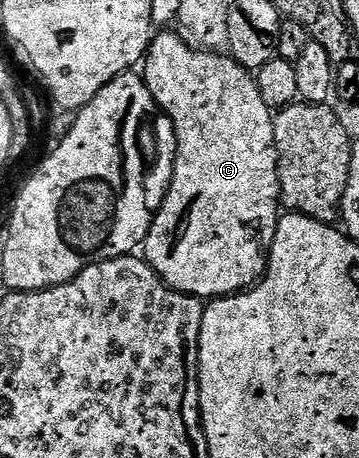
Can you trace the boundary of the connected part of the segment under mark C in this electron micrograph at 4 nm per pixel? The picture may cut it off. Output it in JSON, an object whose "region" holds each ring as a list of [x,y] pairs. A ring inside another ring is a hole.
{"region":[[[161,32],[154,37],[149,44],[149,51],[143,59],[143,77],[147,88],[151,92],[154,103],[173,121],[173,134],[177,137],[177,159],[171,163],[173,179],[170,182],[166,198],[152,215],[149,224],[149,235],[143,243],[143,257],[152,266],[160,278],[170,286],[171,289],[179,291],[180,294],[190,294],[192,298],[202,300],[216,300],[230,294],[240,294],[241,291],[250,289],[257,285],[263,277],[263,268],[257,264],[249,264],[254,252],[264,257],[269,247],[275,240],[277,231],[277,220],[282,213],[280,177],[277,174],[277,145],[275,144],[275,128],[273,120],[274,111],[263,100],[257,79],[249,70],[245,69],[232,56],[226,56],[221,52],[210,52],[199,50],[189,45],[180,33]]]}

